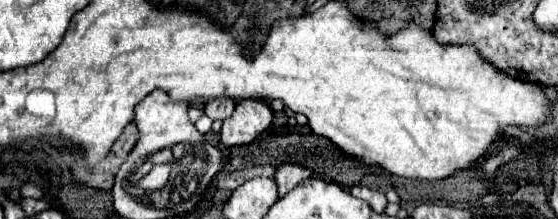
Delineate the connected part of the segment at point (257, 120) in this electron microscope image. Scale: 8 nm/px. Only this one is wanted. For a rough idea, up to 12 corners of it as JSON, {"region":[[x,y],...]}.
{"region":[[241,100],[223,122],[221,142],[241,146],[269,128],[263,100]]}

